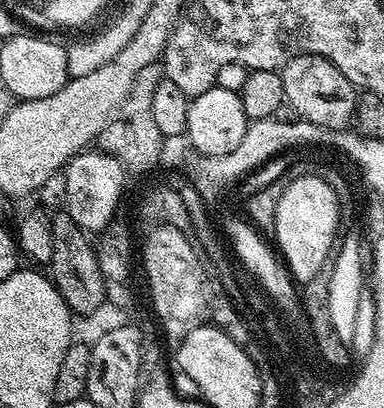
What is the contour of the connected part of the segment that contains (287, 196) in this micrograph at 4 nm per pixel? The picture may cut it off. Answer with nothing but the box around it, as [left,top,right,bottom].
[273,177,335,285]

